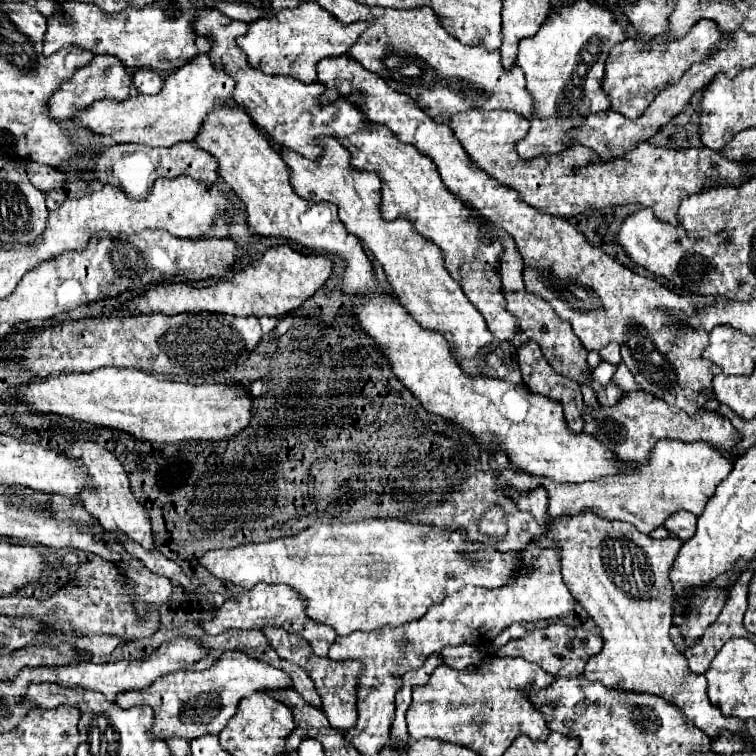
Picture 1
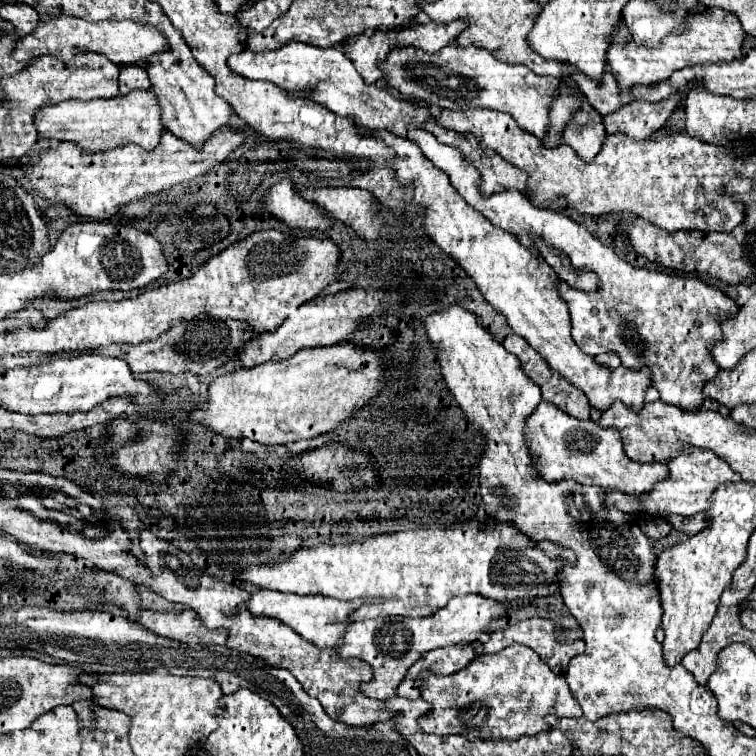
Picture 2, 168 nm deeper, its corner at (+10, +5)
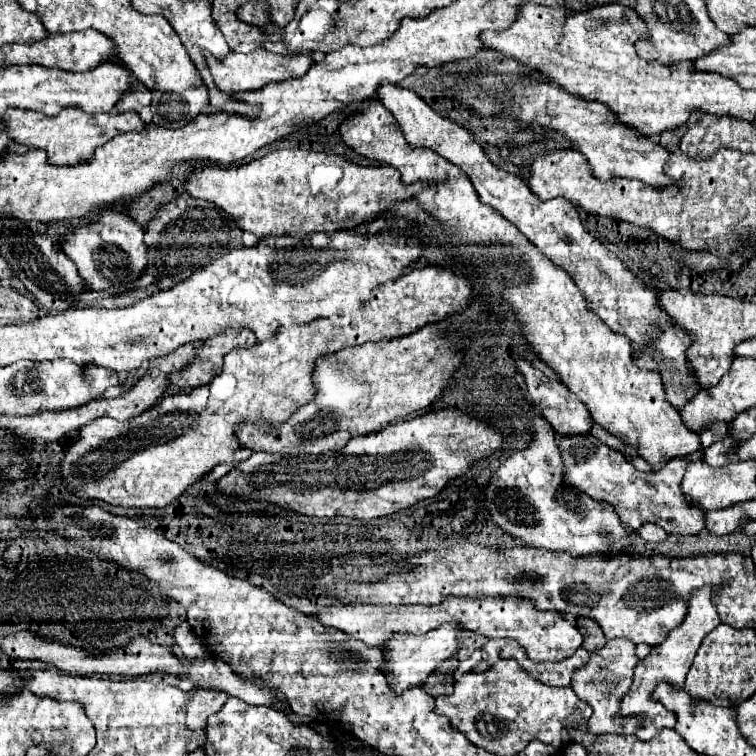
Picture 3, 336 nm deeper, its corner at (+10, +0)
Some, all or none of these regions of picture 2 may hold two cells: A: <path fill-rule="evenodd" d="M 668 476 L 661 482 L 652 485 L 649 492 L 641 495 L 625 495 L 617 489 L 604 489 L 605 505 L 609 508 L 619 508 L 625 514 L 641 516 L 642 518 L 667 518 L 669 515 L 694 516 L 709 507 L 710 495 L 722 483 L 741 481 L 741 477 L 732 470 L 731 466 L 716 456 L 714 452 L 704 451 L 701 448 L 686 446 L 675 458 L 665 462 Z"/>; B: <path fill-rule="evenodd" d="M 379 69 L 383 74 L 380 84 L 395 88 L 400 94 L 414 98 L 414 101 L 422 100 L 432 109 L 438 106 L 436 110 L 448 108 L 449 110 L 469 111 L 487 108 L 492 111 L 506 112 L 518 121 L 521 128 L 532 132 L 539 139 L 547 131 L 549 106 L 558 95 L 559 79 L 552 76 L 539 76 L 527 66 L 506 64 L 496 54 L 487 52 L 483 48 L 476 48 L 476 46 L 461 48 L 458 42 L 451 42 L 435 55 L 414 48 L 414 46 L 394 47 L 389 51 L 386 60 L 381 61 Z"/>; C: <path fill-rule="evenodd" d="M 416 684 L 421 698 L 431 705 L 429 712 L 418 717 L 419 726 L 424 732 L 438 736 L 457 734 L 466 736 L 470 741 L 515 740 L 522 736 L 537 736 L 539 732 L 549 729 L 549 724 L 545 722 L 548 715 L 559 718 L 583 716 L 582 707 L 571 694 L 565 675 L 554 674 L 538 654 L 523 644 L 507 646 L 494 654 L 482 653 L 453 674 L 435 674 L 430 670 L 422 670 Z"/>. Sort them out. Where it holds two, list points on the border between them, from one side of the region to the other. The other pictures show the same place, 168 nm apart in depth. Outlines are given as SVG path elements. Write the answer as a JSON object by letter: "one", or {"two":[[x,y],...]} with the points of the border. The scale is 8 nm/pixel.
{"A":"one","B":"one","C":"one"}

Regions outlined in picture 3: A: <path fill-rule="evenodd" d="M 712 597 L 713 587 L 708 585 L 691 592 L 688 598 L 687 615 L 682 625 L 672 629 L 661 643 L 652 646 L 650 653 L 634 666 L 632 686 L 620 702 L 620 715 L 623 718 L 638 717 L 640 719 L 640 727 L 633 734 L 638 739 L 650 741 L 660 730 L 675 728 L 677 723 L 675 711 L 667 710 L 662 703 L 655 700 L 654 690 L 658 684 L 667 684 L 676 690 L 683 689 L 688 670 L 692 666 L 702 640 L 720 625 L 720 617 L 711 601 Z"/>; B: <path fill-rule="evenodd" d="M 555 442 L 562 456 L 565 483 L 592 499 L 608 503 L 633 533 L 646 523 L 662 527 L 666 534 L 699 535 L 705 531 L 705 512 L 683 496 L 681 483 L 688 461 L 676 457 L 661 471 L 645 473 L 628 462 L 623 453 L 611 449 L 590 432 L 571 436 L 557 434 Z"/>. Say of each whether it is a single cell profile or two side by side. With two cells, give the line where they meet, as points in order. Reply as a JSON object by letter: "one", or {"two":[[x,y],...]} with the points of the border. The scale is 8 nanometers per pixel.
{"A":"one","B":"one"}

